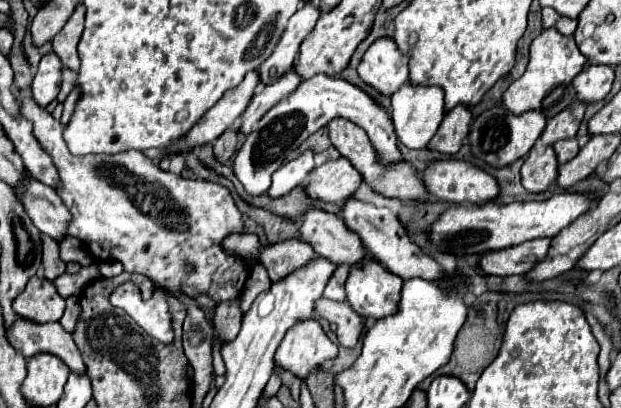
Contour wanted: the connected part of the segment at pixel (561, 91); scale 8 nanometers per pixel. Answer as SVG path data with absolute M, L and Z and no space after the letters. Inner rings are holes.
M557 29L541 31L541 35L535 37L531 43L529 65L525 73L517 81L513 81L509 89L503 93L503 105L515 115L521 115L529 109L541 111L547 119L557 115L575 101L575 91L571 87L571 81L583 69L585 63L587 59L577 49L573 37L563 37L561 33L557 33Z

